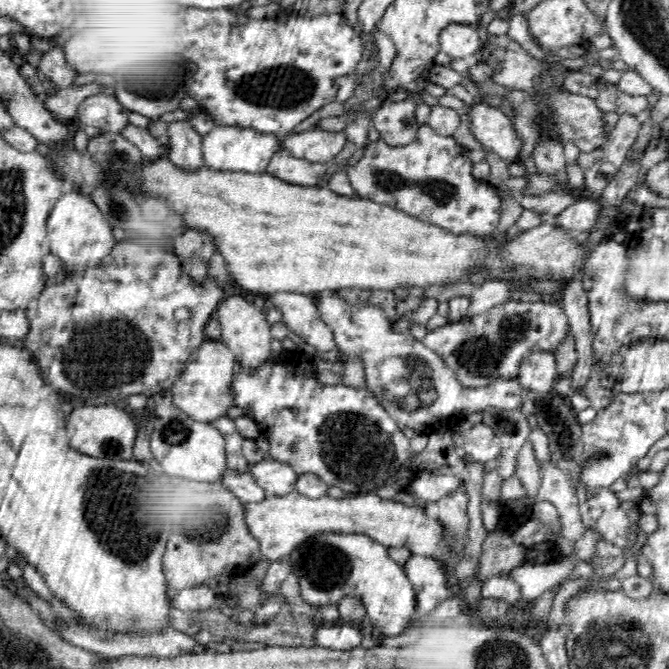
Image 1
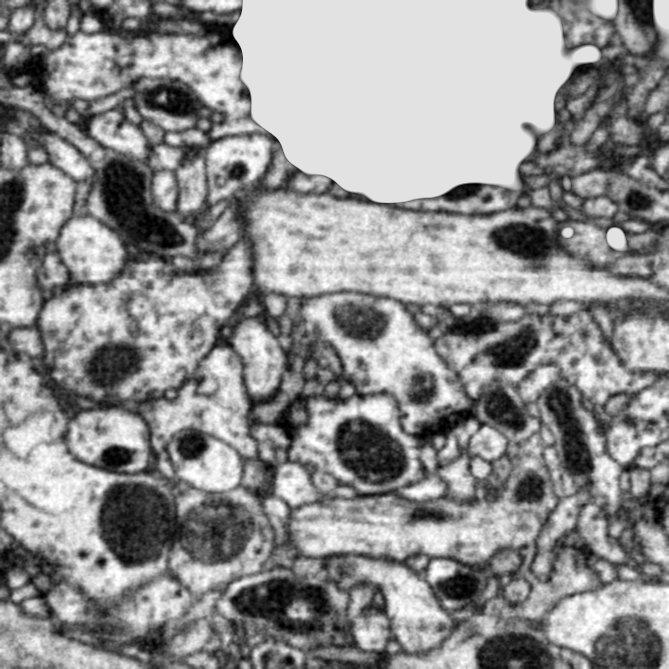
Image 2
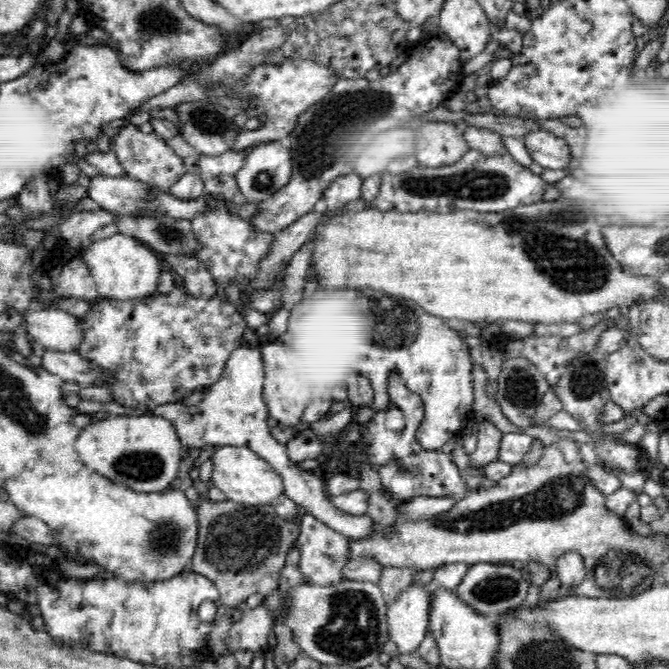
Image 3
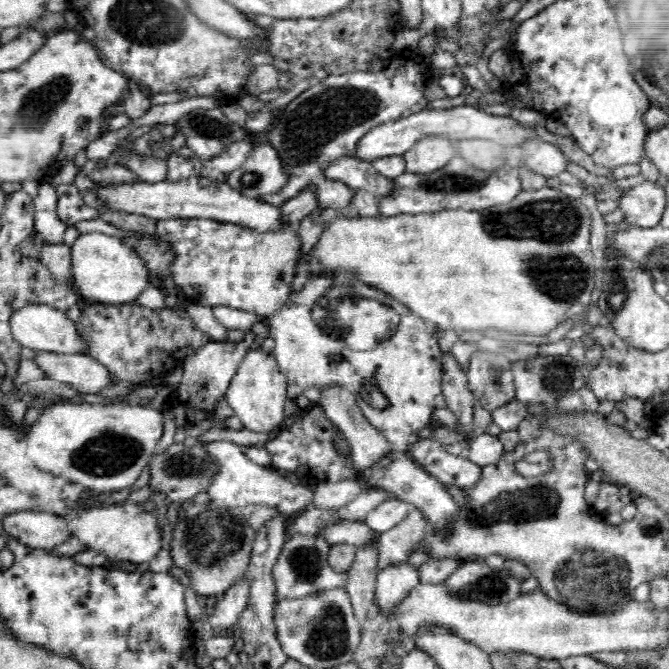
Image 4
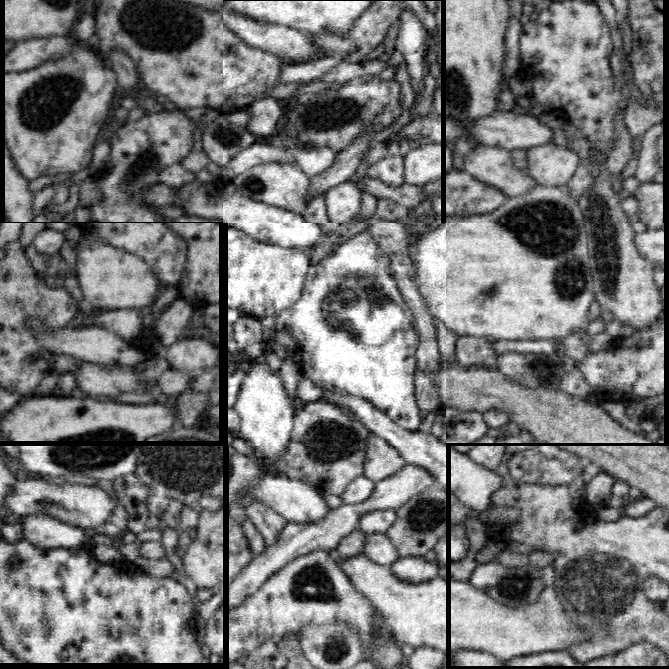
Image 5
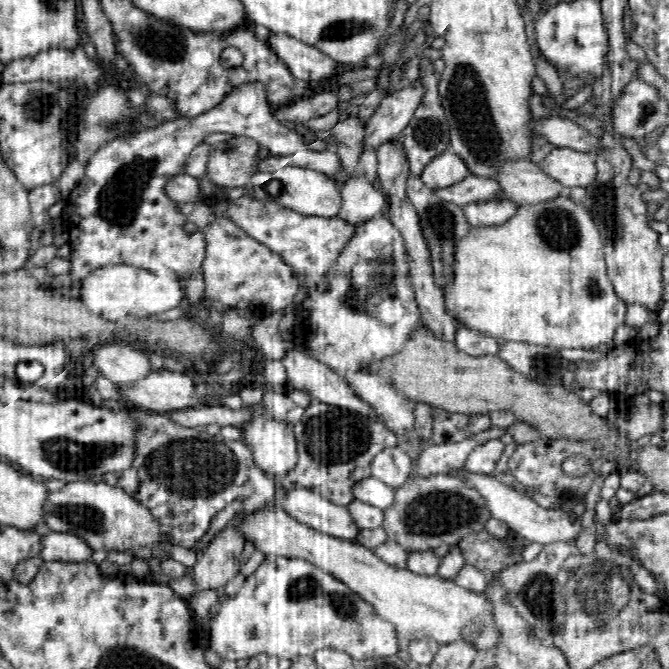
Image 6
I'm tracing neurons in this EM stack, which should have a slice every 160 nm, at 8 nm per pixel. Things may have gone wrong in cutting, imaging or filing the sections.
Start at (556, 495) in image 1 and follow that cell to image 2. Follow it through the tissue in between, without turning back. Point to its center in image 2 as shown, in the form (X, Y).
(593, 524)

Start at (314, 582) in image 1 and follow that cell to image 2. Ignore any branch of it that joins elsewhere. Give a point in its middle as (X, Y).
(418, 622)

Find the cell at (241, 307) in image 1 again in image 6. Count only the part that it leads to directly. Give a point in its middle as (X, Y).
(274, 442)

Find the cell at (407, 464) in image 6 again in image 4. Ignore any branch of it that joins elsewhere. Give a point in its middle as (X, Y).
(367, 446)

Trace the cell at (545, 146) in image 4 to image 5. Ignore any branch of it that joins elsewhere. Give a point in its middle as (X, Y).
(548, 165)

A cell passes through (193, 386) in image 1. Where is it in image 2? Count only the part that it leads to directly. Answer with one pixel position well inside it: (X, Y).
(224, 414)

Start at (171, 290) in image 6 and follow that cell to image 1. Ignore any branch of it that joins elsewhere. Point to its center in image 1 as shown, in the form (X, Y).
(78, 232)

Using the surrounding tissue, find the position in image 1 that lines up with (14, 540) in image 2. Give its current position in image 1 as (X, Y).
(2, 531)

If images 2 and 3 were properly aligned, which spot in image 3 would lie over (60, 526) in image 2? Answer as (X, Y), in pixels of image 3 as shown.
(87, 536)

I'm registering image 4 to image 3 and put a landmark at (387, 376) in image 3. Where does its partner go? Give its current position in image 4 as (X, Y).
(363, 372)

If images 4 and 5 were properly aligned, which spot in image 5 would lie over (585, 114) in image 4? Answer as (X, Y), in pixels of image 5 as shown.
(579, 114)

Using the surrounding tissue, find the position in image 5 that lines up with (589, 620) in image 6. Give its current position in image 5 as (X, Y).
(587, 620)

